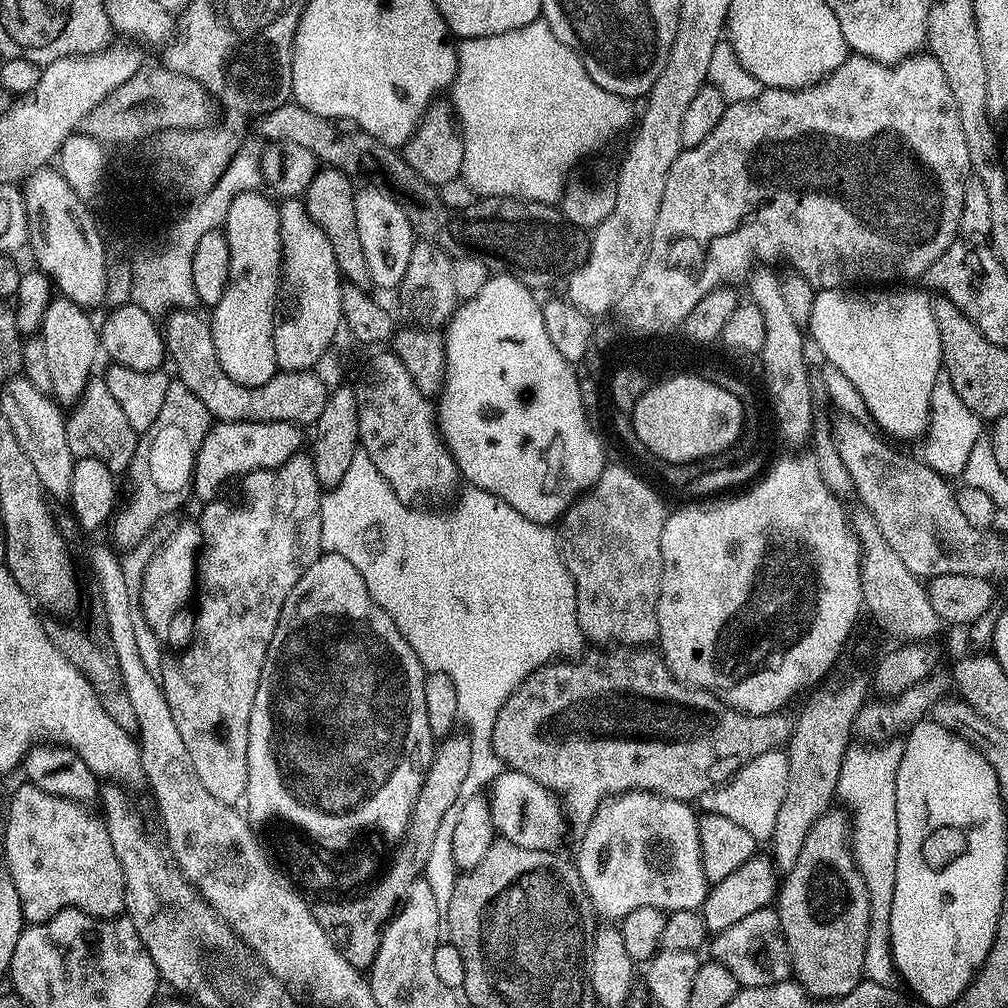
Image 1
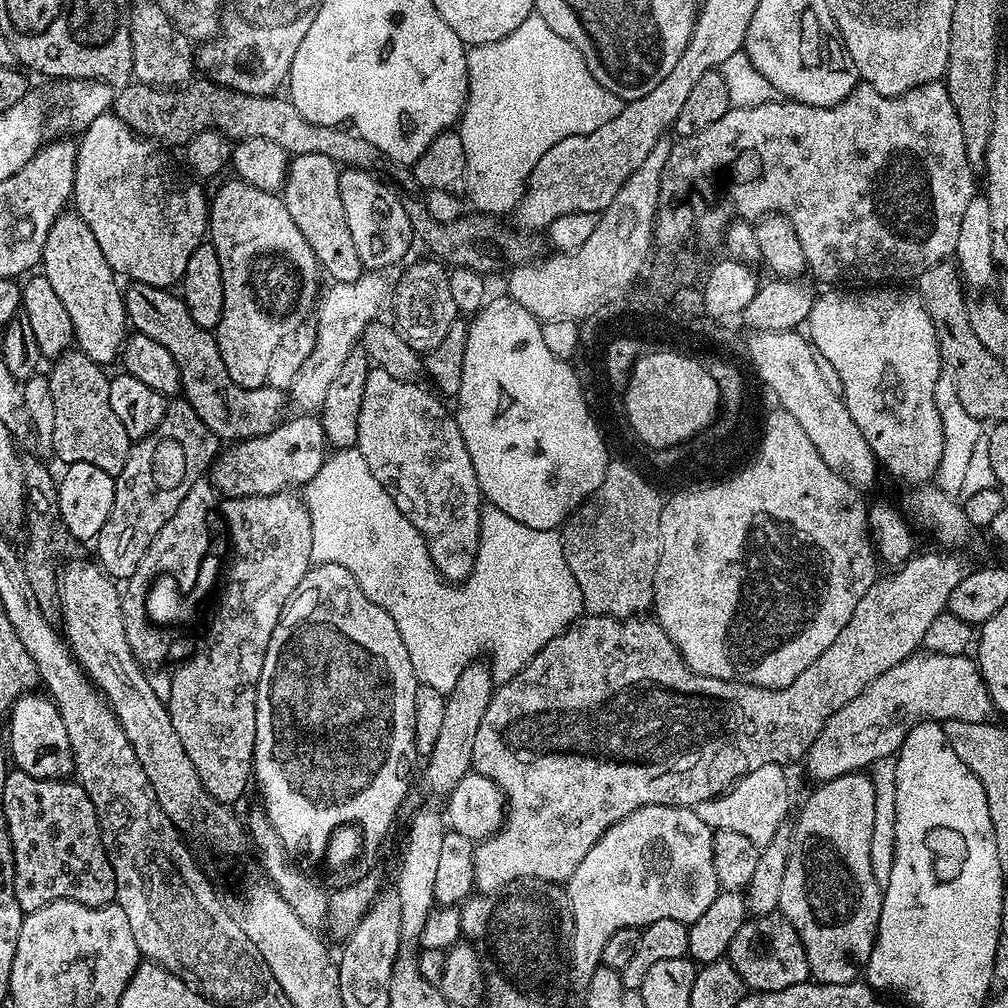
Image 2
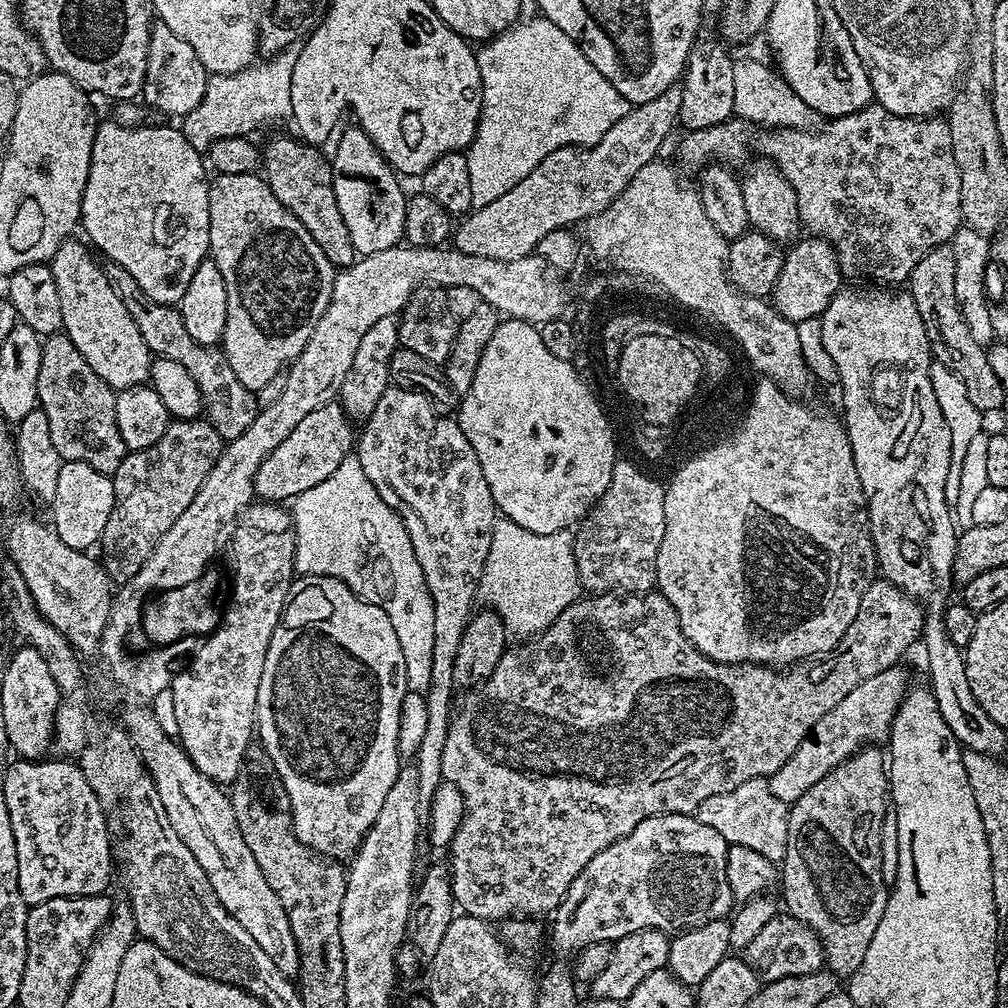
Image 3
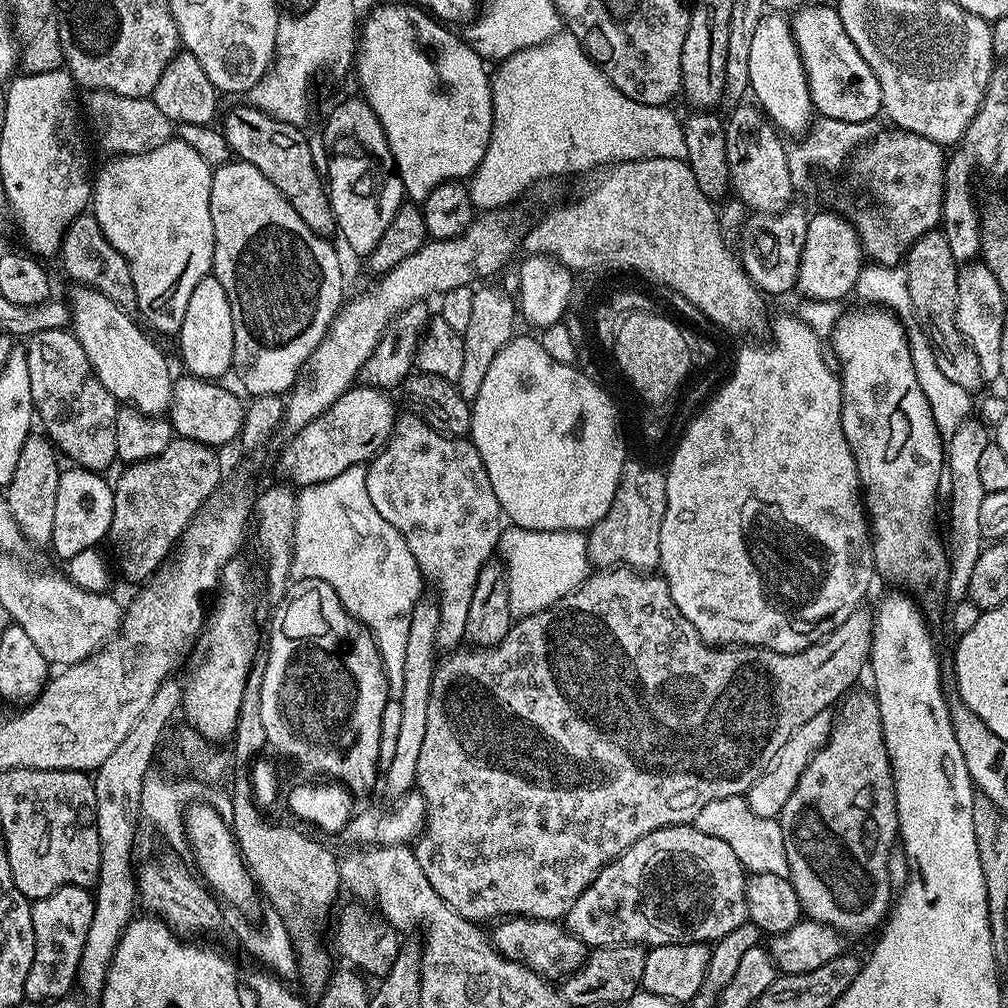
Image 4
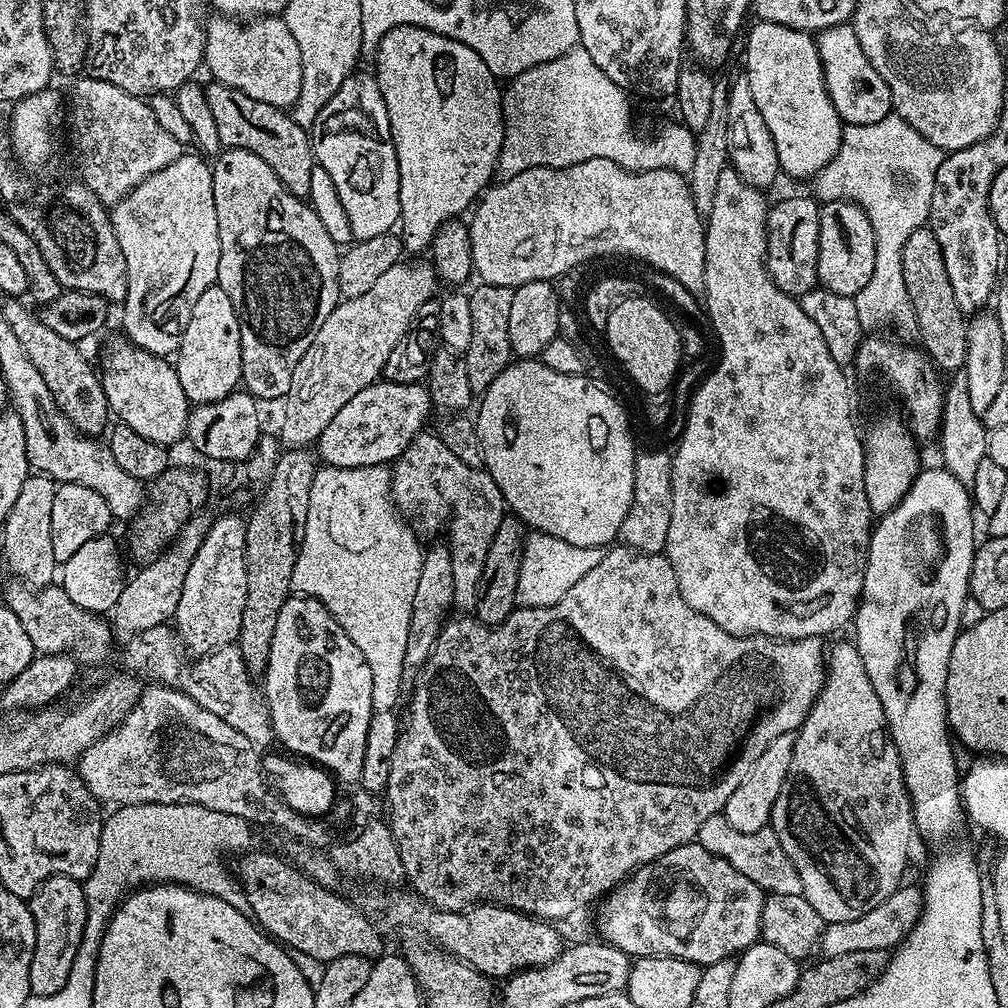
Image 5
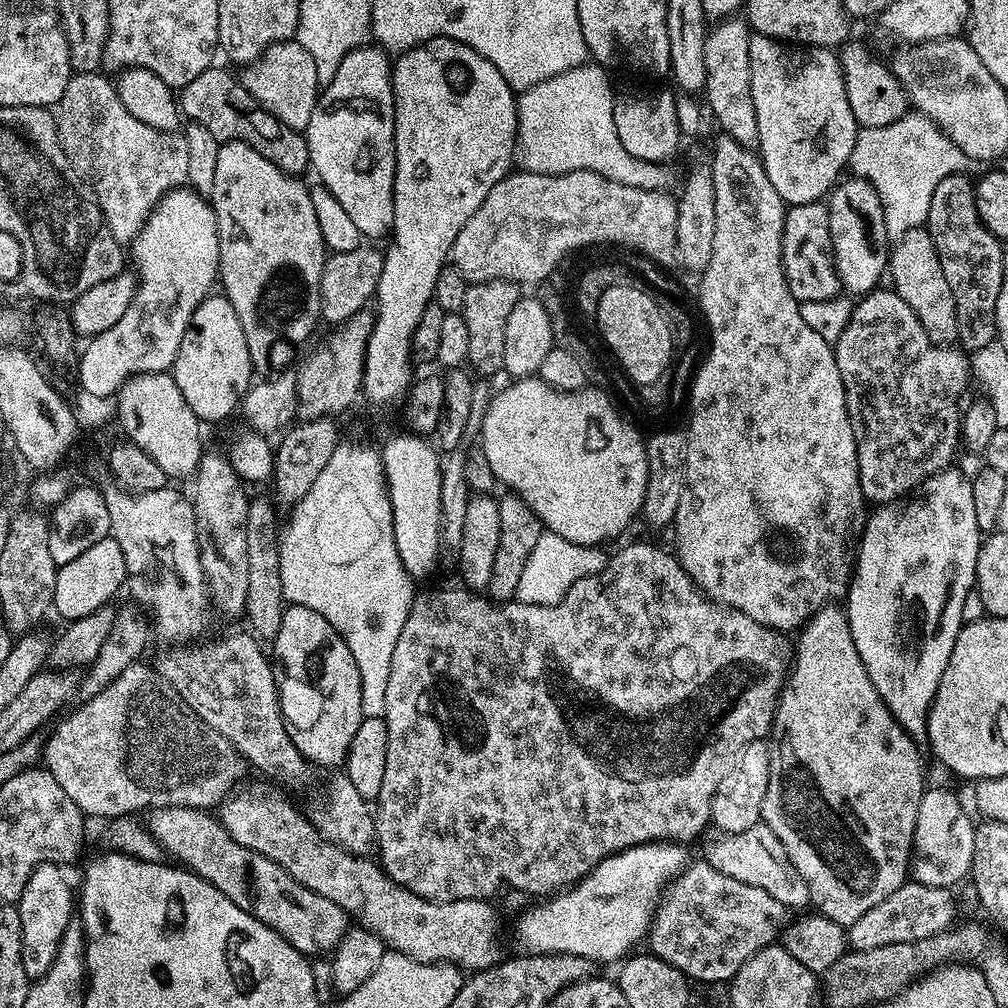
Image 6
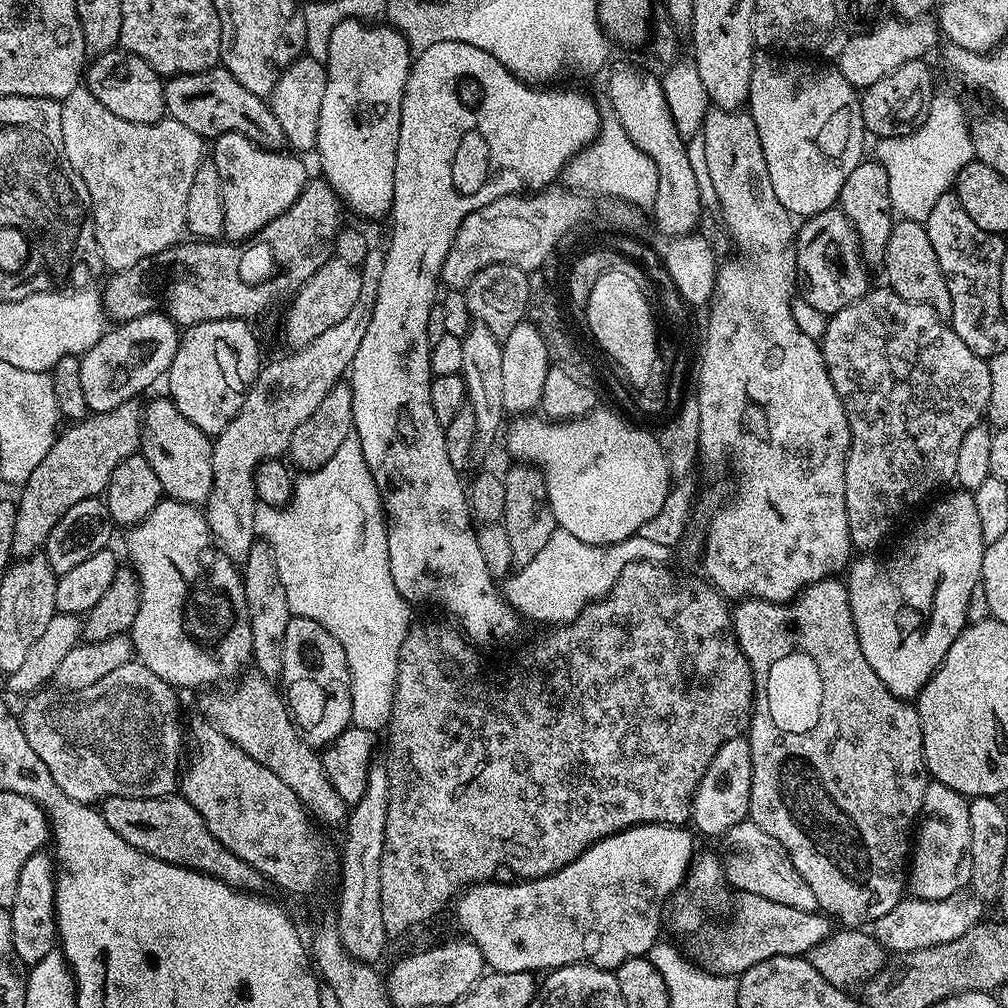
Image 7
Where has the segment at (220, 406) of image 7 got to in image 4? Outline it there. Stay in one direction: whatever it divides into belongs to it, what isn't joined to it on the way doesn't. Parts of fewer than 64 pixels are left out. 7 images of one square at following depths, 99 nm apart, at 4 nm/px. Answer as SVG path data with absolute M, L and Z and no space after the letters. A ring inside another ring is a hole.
M209 274L194 286L190 294L190 302L186 306L186 318L182 318L182 326L178 333L180 339L180 356L184 359L183 371L189 376L197 376L199 380L219 381L233 371L234 358L234 314L230 314L230 298L226 298L226 290L217 284L215 275Z

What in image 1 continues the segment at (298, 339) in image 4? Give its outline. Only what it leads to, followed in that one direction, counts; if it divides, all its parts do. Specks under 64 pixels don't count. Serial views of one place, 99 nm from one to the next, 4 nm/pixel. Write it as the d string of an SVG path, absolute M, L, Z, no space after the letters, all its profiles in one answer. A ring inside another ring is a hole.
M260 190L238 194L230 203L222 231L230 246L230 278L222 298L210 312L214 350L222 370L226 370L234 382L242 386L262 386L270 382L270 378L278 371L274 358L274 330L278 319L278 297L281 295L280 262L284 255L280 249L280 211L277 201Z

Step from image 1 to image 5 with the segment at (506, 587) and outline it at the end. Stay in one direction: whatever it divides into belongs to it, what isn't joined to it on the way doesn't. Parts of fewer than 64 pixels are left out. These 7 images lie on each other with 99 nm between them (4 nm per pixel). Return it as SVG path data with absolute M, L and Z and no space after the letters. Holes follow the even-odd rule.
M383 464L357 468L317 467L314 483L310 486L306 530L292 575L292 592L313 596L322 602L338 626L342 626L350 642L362 650L374 678L372 706L378 712L395 709L400 700L400 683L406 675L406 634L410 630L414 590L418 587L418 574L424 557L422 544L420 548L416 541L417 533L401 519L393 505L389 476L389 469ZM533 531L524 541L522 554L522 570L518 574L518 590L516 599L525 608L541 608L550 606L584 577L589 570L594 570L598 562L602 562L604 548L590 546L570 546L570 542L562 542L562 538L554 538L545 532Z

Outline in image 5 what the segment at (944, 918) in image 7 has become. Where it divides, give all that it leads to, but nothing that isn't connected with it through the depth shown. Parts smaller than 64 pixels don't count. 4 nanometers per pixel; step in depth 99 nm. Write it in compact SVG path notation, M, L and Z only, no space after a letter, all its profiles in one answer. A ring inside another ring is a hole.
M898 887L894 890L894 894L890 894L890 898L886 898L886 902L878 902L878 906L874 906L874 910L870 910L867 914L862 914L862 918L854 918L850 922L825 924L818 949L819 955L826 957L834 954L850 954L854 950L888 952L895 949L896 945L910 934L910 930L914 930L923 908L924 894L919 887Z

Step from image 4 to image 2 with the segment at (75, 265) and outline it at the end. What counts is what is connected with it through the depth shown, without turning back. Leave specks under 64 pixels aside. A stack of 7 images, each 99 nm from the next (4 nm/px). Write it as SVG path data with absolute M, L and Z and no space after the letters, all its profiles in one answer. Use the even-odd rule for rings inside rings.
M129 283L123 289L124 309L128 312L128 323L133 329L148 338L154 338L170 353L170 358L178 362L180 387L183 399L194 406L194 414L206 422L206 426L221 442L249 440L252 436L261 436L281 423L285 415L286 392L283 388L271 388L264 384L261 388L243 388L230 378L226 362L222 362L220 347L215 335L209 329L198 326L190 318L183 299L175 296L175 291L167 288L155 288L149 284Z

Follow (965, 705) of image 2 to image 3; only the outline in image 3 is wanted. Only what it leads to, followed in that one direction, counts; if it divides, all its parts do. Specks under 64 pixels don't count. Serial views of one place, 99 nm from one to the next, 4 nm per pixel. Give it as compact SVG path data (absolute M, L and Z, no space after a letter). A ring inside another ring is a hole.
M900 666L887 668L882 670L882 674L874 674L874 678L866 678L866 682L854 686L854 690L850 690L850 694L846 694L846 698L842 698L842 702L838 702L830 714L822 714L822 718L818 718L798 750L786 758L786 762L773 776L767 777L774 798L792 805L802 798L802 794L806 794L806 790L810 790L810 786L814 786L814 782L820 782L826 774L830 774L834 766L848 760L862 748L880 746L887 741L906 691L902 669Z

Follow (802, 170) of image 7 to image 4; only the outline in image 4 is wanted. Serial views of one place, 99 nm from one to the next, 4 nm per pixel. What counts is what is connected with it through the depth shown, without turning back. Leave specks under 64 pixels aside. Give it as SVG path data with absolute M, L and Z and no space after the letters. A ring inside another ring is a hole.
M772 10L758 22L751 40L749 89L752 96L756 95L754 100L760 111L781 133L796 137L807 133L814 120L814 109L804 63L787 15Z

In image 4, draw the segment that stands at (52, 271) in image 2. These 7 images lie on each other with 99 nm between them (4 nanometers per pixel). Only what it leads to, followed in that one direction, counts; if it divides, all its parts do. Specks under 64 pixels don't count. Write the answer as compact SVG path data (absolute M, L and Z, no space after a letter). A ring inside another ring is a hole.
M83 286L73 289L66 296L70 309L70 328L76 333L82 350L86 350L86 358L90 358L90 366L98 382L110 390L116 401L123 402L127 407L137 408L147 416L164 416L172 403L174 372L168 369L163 350L129 313L110 302L106 294Z

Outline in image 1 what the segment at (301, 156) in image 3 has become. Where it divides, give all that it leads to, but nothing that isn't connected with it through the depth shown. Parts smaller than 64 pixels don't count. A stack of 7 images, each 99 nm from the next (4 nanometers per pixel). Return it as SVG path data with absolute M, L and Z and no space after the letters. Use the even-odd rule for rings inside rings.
M324 166L317 171L302 199L310 218L314 218L322 234L326 234L330 247L334 250L334 258L338 260L341 277L349 284L368 290L373 287L373 283L370 278L370 266L362 250L362 238L358 238L358 218L354 214L356 193L354 182L349 176L342 174L342 170Z

